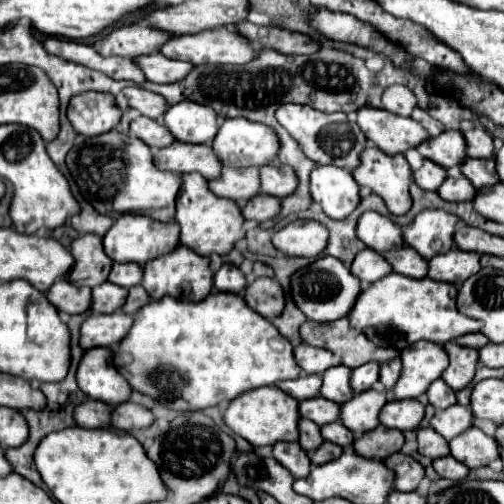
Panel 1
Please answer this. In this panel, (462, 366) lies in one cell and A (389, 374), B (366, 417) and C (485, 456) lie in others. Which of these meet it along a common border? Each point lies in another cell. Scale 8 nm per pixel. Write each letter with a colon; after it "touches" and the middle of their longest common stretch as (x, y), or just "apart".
A: apart
B: apart
C: apart

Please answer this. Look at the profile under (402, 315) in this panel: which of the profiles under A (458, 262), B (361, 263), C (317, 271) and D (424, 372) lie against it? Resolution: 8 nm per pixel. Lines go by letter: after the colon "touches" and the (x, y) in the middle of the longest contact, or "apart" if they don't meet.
A: touches (441, 281)
B: touches (379, 279)
C: touches (354, 301)
D: touches (420, 340)

